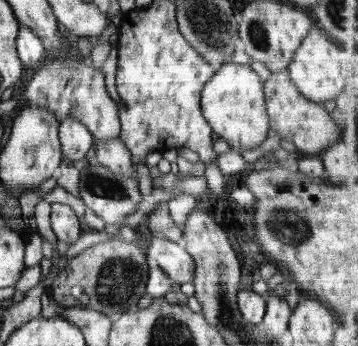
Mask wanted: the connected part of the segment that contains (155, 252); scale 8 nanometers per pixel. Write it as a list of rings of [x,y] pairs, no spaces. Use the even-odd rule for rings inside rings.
[[[155,235],[149,242],[148,250],[148,254],[157,260],[157,264],[174,282],[179,284],[192,282],[195,274],[195,261],[181,242]]]

